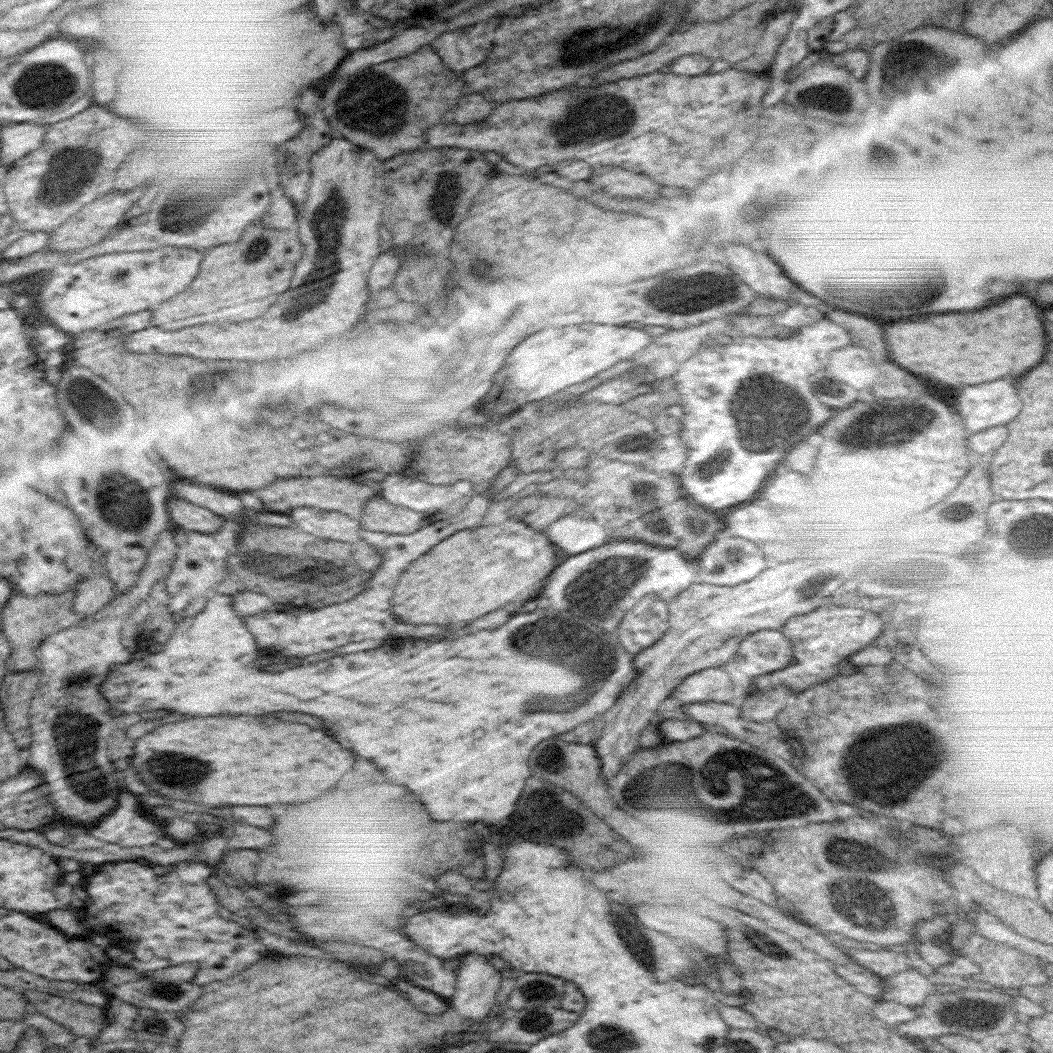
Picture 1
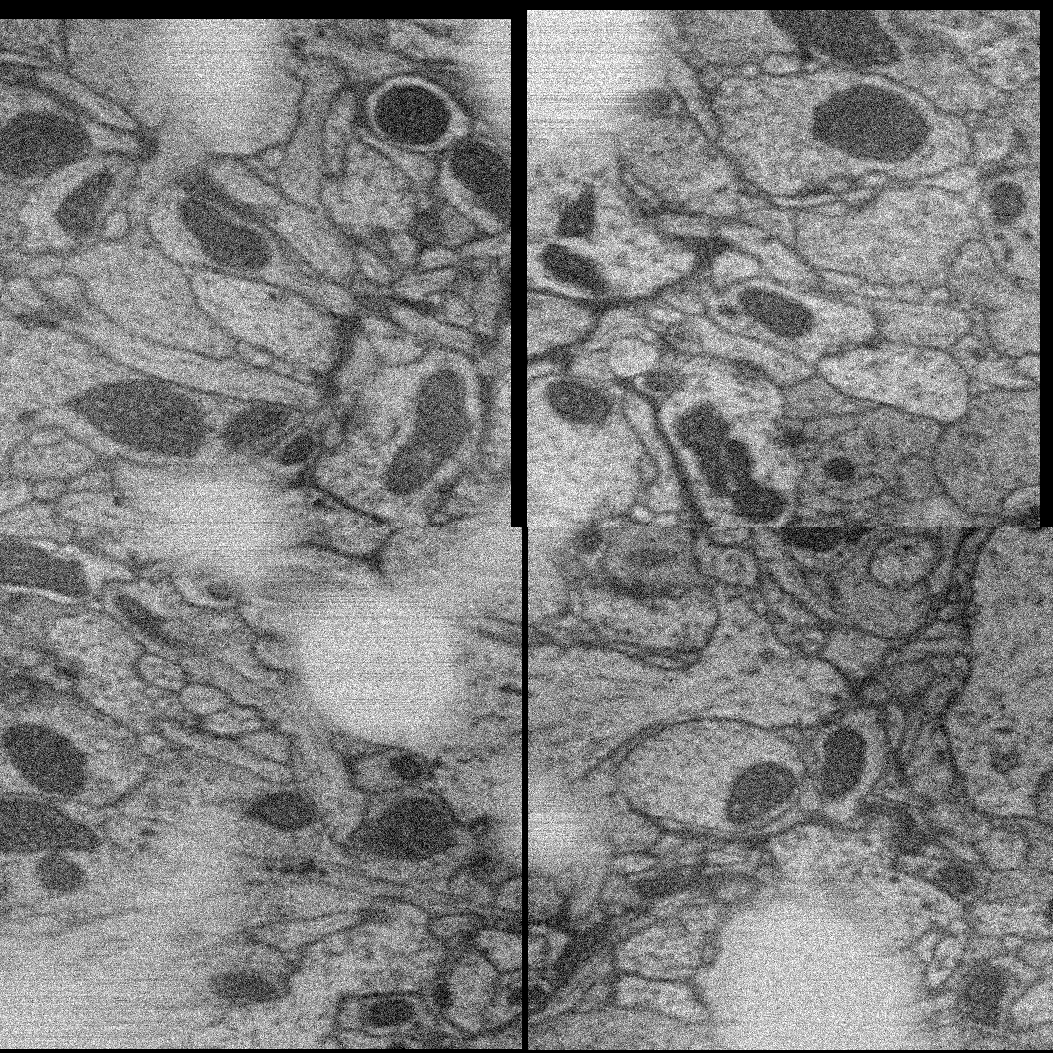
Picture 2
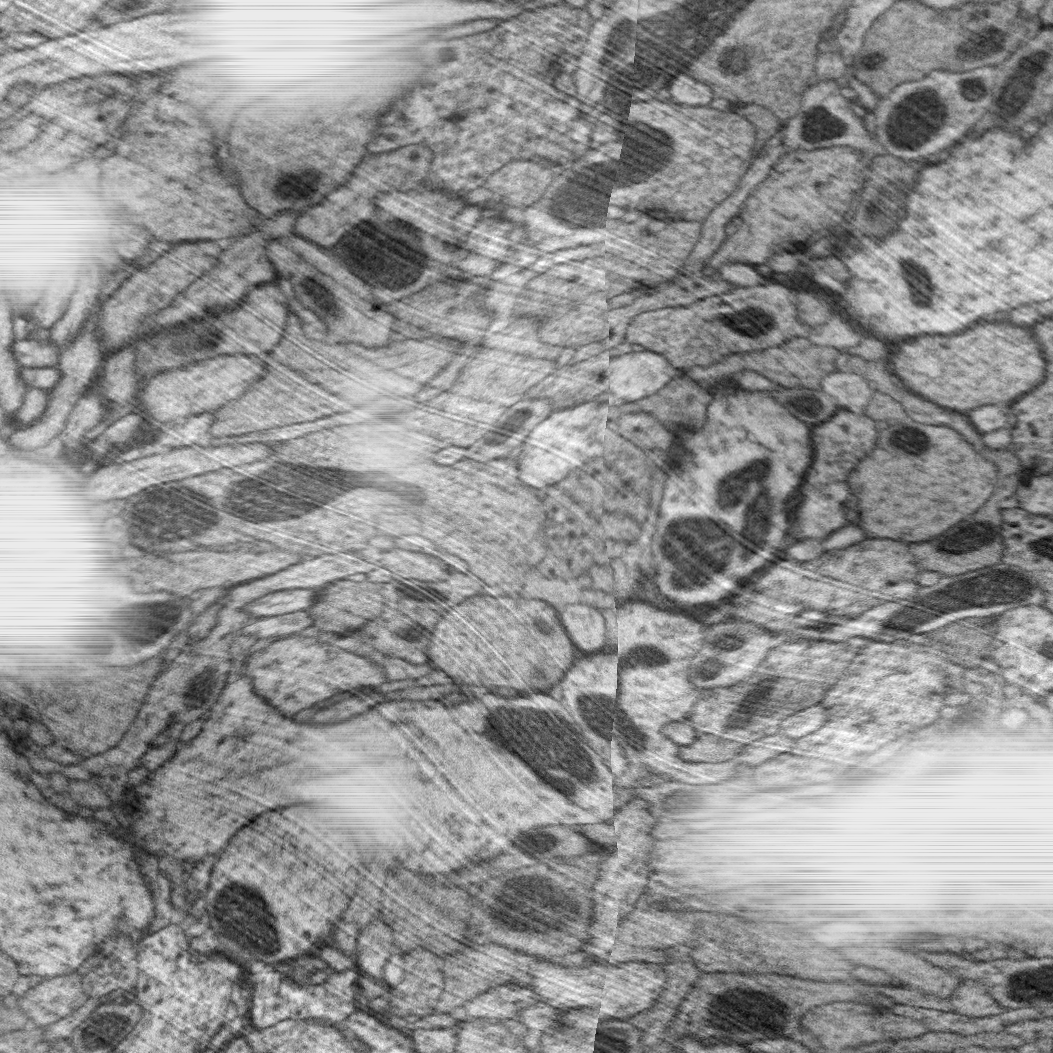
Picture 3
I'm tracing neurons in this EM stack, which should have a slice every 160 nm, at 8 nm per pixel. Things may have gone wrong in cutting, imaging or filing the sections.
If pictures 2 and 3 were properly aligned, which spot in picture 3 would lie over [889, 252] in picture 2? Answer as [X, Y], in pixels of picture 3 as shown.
[592, 311]

